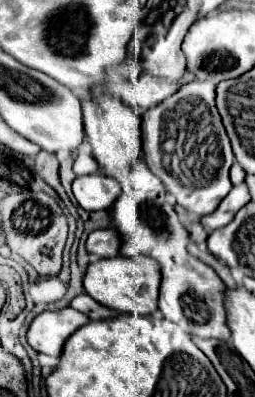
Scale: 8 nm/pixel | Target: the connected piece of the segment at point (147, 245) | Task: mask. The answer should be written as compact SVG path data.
M143 159L133 161L131 169L123 177L123 193L113 203L113 221L115 229L123 237L121 253L127 257L149 255L153 257L163 271L163 283L159 293L159 309L165 319L181 325L185 333L201 339L229 339L229 329L225 325L225 307L223 307L223 281L217 273L191 257L185 249L187 231L179 223L177 213L165 201L165 187L149 171Z

